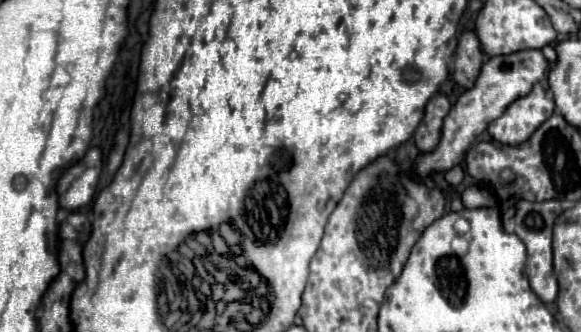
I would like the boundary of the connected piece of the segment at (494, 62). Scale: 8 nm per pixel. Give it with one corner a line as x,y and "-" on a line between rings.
526,49
512,55
490,57
488,63
482,67
476,85
464,91
458,103
446,115
440,145
432,153
424,153
418,157
416,173
420,177
426,177
434,171
448,171
456,163
460,163
470,143
488,127
488,123
498,119
508,109
508,105
514,103
518,97
526,97
532,91
532,87
546,77
546,71
548,71
548,61
538,49

